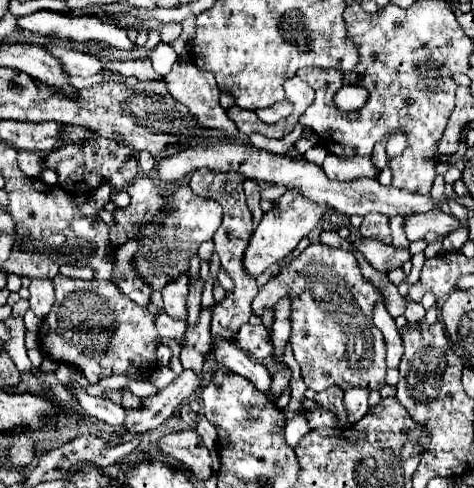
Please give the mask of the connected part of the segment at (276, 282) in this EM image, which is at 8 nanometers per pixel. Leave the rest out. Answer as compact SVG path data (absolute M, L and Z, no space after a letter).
M321 243L309 245L297 261L263 287L263 295L253 299L253 311L261 315L265 307L275 307L283 297L291 299L293 331L289 341L309 389L323 391L337 385L341 389L367 387L379 391L385 385L385 341L373 325L373 305L383 295L365 281L353 253Z

